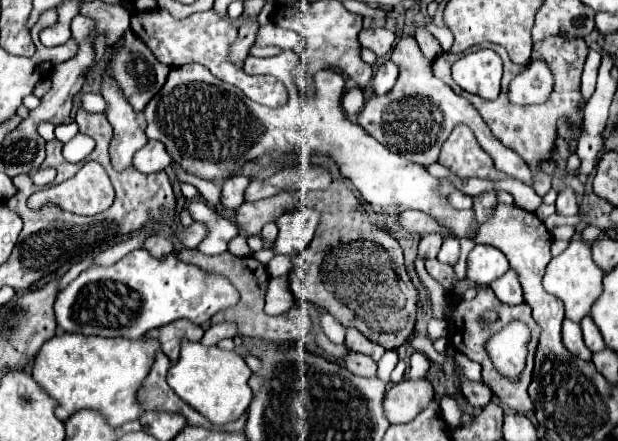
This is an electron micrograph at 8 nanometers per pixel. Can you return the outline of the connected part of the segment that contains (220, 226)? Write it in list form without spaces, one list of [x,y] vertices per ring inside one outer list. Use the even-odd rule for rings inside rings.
[[[193,200],[187,210],[191,212],[191,218],[193,220],[199,220],[203,222],[207,228],[209,228],[209,234],[207,238],[199,244],[197,250],[201,250],[203,254],[207,256],[215,256],[215,254],[223,254],[227,250],[227,244],[231,238],[235,238],[239,234],[239,228],[223,218],[221,214],[217,214],[213,208],[209,208],[205,202],[197,202]]]

